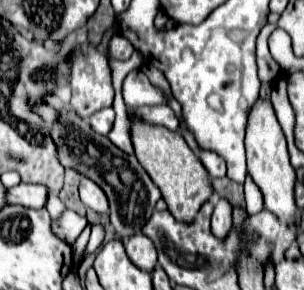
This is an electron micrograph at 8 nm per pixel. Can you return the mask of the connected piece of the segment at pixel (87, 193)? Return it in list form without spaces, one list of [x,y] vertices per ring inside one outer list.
[[[80,178],[78,190],[80,190],[80,200],[82,200],[88,208],[92,208],[92,210],[98,212],[98,214],[108,212],[108,200],[104,198],[104,192],[102,192],[100,186],[96,186],[90,178]]]

